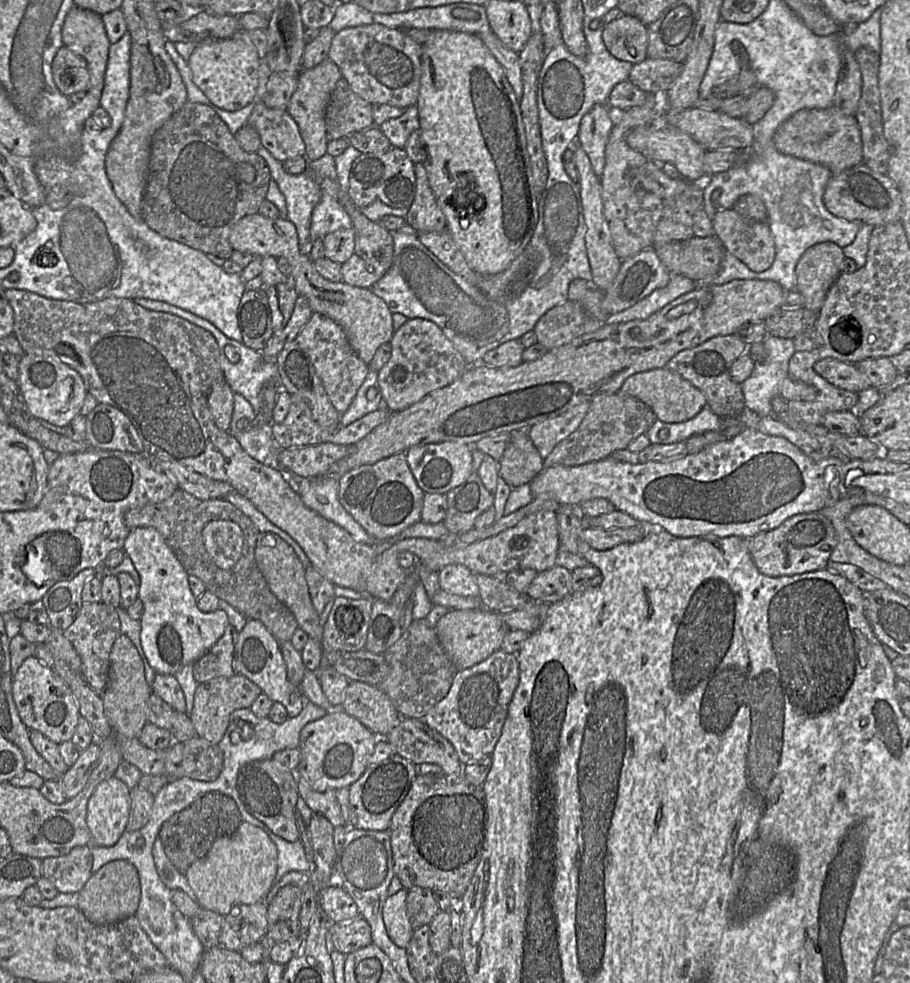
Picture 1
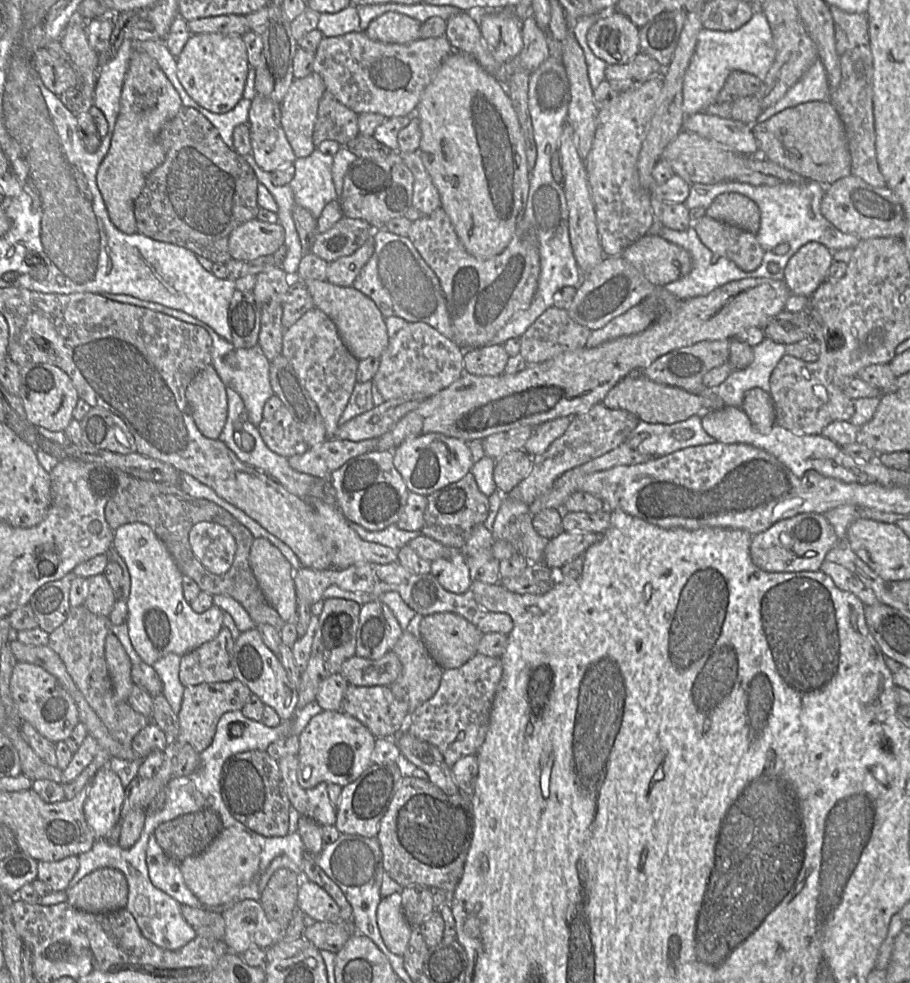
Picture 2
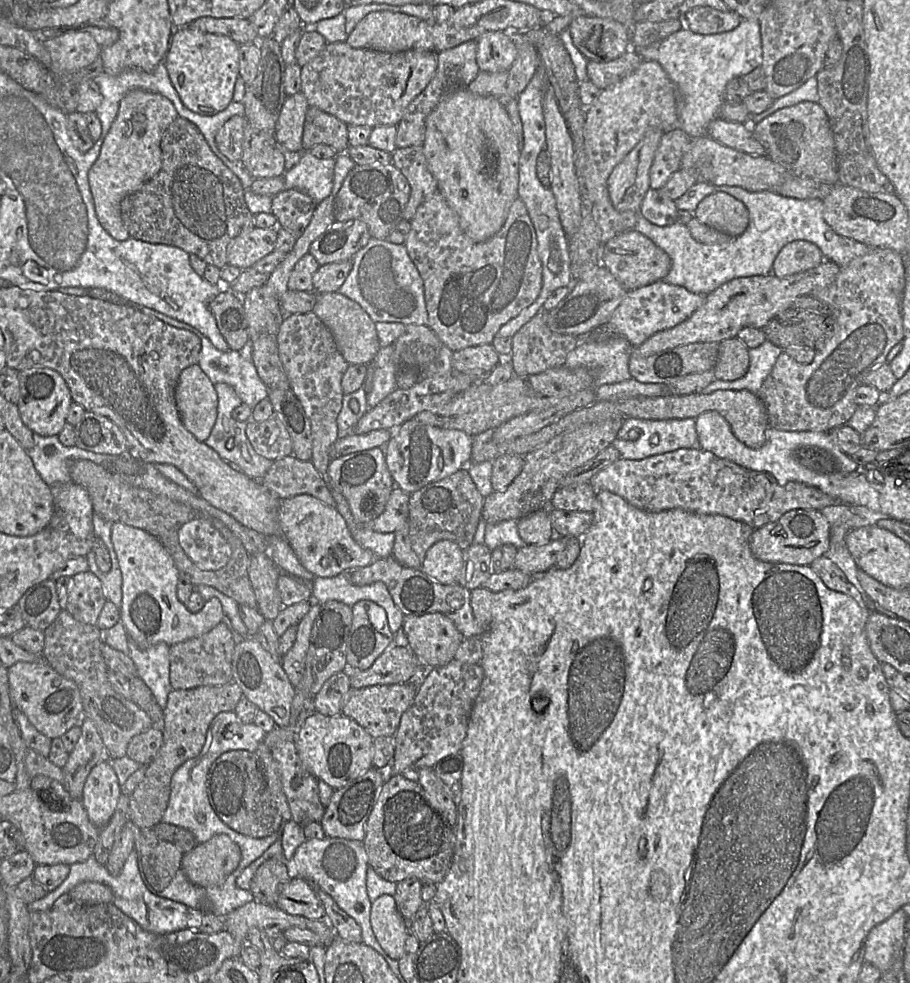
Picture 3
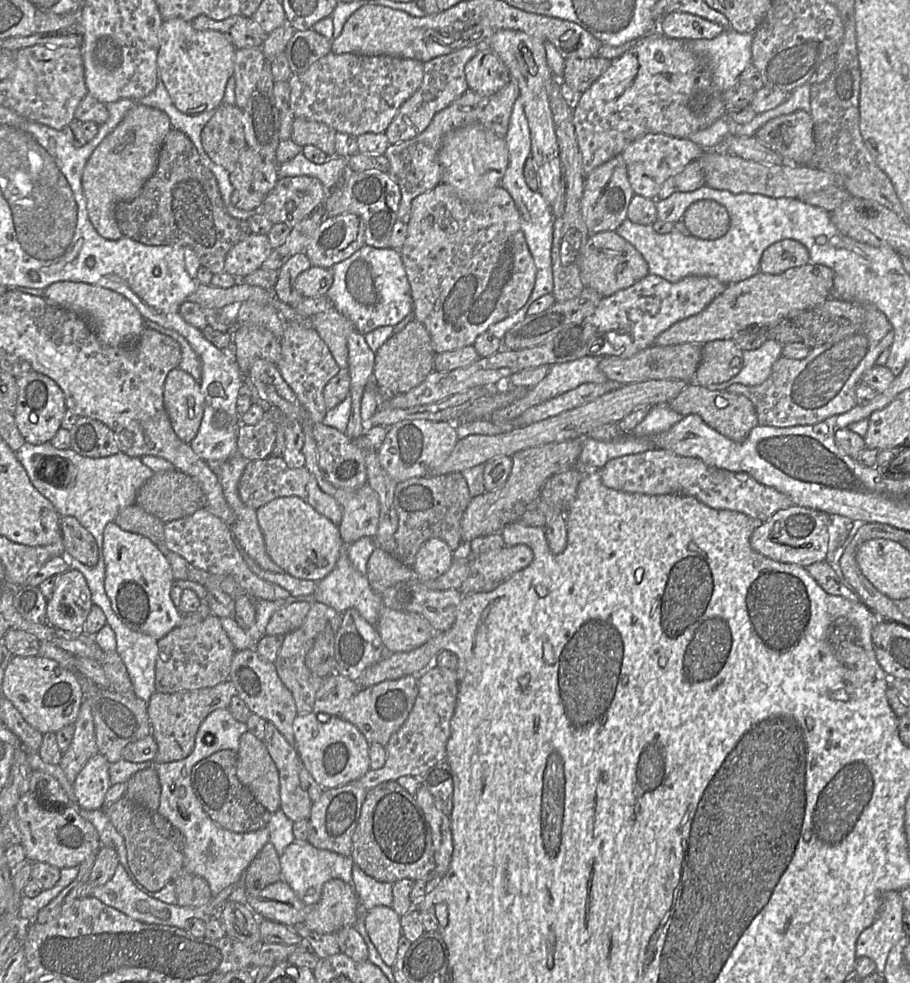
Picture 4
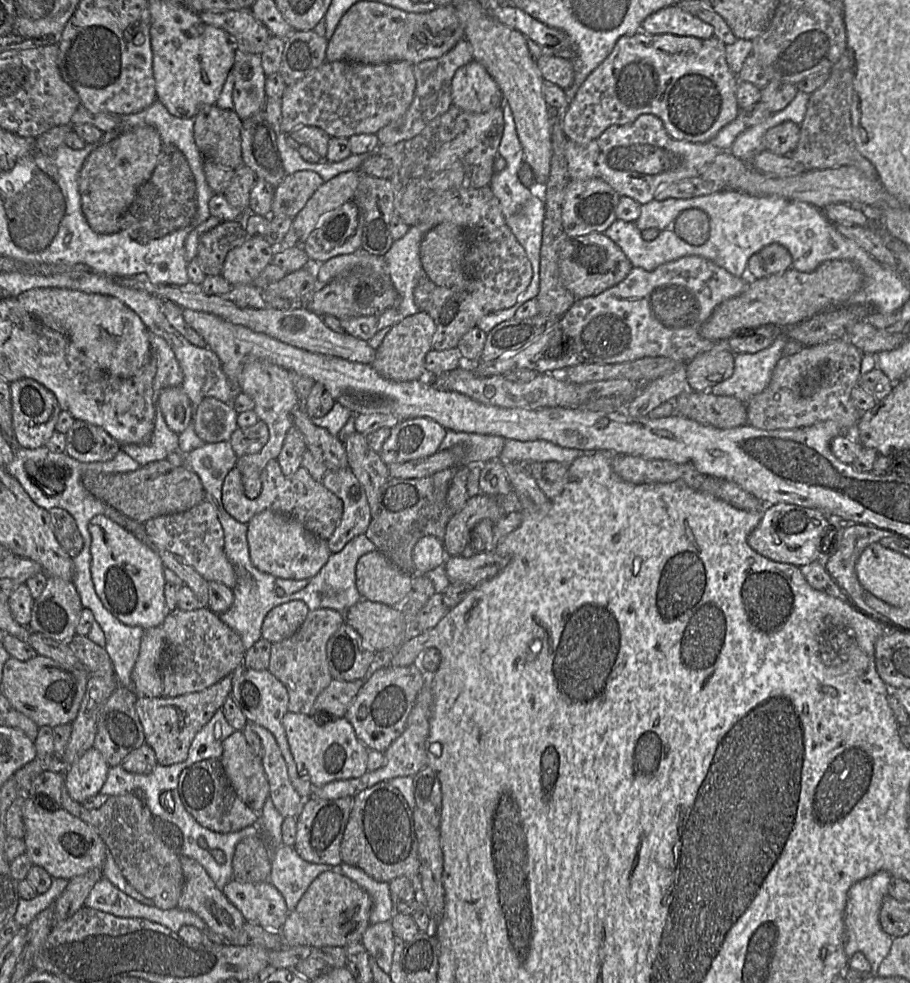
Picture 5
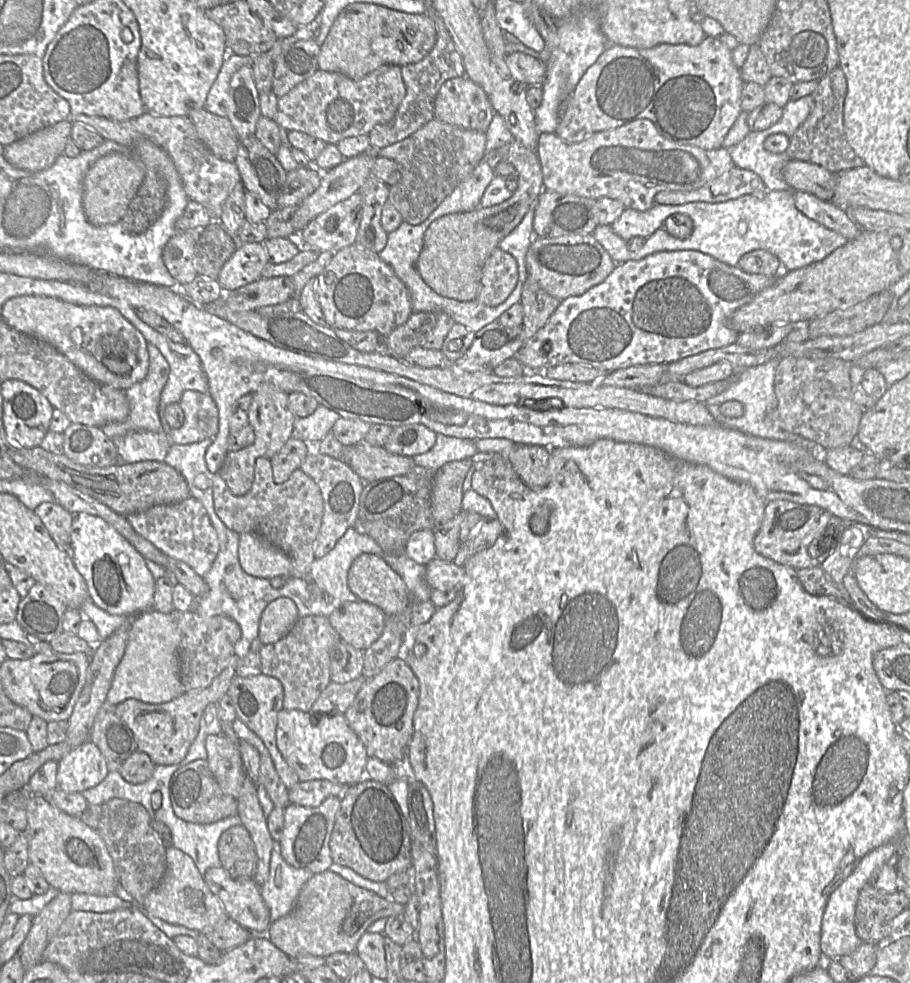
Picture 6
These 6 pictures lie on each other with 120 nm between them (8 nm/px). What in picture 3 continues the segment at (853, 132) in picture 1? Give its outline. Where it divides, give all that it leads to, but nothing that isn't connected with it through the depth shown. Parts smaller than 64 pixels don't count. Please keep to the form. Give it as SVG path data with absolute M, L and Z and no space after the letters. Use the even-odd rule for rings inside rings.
M804 101L791 107L782 108L764 118L751 129L756 140L764 147L766 156L782 165L789 173L829 185L838 183L834 137L827 114L818 102Z

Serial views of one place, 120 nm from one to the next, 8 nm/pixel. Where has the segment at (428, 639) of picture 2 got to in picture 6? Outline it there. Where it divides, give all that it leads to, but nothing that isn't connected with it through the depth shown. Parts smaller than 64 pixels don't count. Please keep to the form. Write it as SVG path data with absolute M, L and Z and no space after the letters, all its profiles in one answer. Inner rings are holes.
M358 601L343 603L328 619L342 641L365 651L381 636L387 616L378 606Z

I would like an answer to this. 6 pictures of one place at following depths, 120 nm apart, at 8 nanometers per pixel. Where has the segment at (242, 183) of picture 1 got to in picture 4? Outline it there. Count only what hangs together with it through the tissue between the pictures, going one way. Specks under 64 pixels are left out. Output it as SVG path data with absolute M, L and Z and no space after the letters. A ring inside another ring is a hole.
M171 129L162 143L155 171L145 182L141 192L132 200L119 202L116 221L123 236L145 245L181 245L191 247L201 266L213 274L224 271L225 260L233 246L252 234L248 220L232 217L226 210L214 173L202 162L189 137L178 129Z

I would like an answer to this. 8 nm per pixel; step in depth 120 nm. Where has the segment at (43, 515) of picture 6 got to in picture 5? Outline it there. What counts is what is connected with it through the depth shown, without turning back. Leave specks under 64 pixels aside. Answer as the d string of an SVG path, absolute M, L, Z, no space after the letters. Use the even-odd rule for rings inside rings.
M52 508L48 511L57 541L67 554L74 558L81 552L84 544L74 518L61 508Z

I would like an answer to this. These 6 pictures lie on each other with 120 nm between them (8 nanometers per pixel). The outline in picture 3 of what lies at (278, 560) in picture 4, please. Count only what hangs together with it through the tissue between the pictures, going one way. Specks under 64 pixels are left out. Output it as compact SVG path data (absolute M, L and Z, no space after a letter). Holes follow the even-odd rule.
M308 494L281 500L278 521L281 535L288 541L305 569L315 576L333 577L382 559L355 541L335 506L326 505Z

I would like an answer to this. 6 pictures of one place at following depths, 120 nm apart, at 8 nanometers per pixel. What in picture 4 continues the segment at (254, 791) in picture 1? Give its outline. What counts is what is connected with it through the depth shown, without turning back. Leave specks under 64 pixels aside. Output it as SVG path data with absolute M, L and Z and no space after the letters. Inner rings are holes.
M220 750L199 761L191 773L195 796L205 813L222 828L235 833L253 832L267 827L271 814L256 801L236 774L237 752Z

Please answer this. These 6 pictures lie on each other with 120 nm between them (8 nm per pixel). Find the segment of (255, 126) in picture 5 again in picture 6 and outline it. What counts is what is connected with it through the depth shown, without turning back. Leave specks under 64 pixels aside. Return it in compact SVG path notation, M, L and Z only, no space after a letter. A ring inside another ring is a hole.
M252 135L239 140L234 162L245 190L257 195L271 211L277 210L288 173L277 157Z

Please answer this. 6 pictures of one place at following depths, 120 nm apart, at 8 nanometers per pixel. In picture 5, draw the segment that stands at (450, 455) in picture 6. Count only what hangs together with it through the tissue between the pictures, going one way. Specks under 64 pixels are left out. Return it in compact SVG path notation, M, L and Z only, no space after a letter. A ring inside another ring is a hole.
M446 430L439 450L446 450L456 445L466 448L463 465L471 462L487 462L499 458L506 439L495 435L456 432Z

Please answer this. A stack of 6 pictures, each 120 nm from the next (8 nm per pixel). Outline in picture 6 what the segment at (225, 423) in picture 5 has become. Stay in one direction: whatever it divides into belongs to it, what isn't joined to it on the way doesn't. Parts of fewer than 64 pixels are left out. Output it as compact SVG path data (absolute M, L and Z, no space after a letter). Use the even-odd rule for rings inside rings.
M186 390L178 403L184 412L184 423L177 429L169 427L169 441L175 444L190 444L216 436L219 413L208 392Z

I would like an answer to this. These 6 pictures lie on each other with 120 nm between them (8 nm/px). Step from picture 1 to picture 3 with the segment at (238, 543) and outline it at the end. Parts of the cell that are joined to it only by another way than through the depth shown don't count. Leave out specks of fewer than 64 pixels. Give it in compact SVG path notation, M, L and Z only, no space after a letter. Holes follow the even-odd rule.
M197 518L184 524L179 530L179 542L187 556L203 570L219 570L230 560L232 547L213 525L212 521Z

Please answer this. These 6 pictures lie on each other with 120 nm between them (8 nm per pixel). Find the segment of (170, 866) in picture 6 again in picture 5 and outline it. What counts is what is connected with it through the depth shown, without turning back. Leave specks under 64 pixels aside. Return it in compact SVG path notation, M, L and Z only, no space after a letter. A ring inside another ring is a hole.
M179 854L179 860L184 876L184 886L177 908L188 910L198 915L206 926L220 935L225 942L235 939L246 923L241 912L216 887L205 869L195 859Z

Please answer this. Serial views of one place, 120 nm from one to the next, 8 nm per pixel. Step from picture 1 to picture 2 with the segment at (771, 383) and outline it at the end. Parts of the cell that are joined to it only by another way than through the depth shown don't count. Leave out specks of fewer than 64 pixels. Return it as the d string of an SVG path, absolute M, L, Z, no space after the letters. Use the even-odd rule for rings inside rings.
M764 338L752 347L753 361L742 370L732 370L718 386L710 388L711 394L722 399L725 406L741 408L745 393L760 388L769 393L770 376L780 359L785 355L784 344Z

